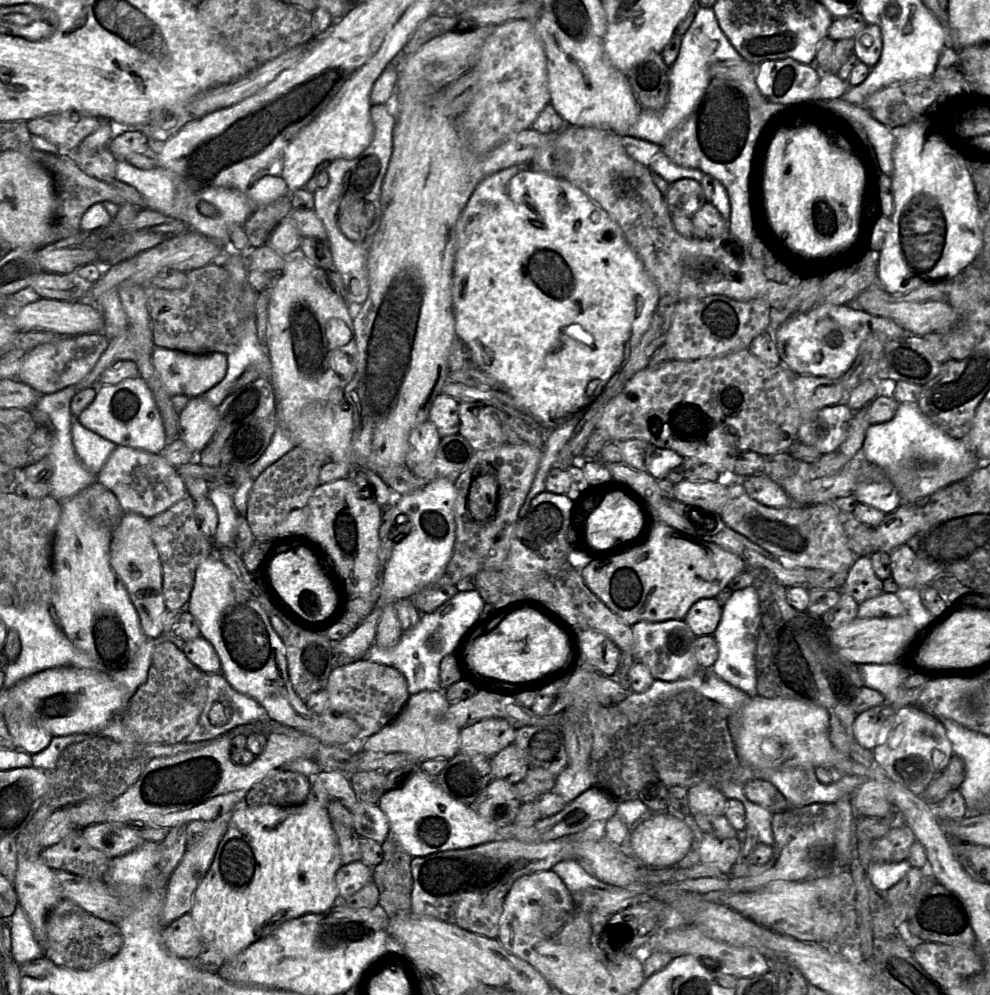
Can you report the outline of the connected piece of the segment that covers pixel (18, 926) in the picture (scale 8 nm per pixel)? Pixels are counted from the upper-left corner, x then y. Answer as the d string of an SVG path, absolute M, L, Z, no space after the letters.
M18 904L9 919L11 928L11 957L19 965L44 956L41 945L34 937L24 909Z

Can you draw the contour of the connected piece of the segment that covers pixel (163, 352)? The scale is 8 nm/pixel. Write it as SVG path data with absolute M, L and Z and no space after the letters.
M155 347L152 364L170 396L185 395L192 398L203 395L223 380L227 372L227 355L220 352L197 355Z

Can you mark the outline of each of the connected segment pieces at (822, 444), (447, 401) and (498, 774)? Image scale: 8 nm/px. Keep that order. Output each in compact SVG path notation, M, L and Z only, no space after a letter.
M845 402L824 407L802 420L797 442L816 448L822 455L829 454L845 440L853 416Z
M443 393L438 395L431 406L429 420L437 427L437 430L441 437L459 433L459 401L454 397Z
M513 743L491 757L494 779L516 784L524 780L529 769L522 752Z

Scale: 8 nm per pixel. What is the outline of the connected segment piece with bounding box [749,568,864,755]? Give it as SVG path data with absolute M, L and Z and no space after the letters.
M764 568L749 569L754 576L754 587L759 596L760 624L758 641L755 651L757 676L757 693L765 698L788 698L802 702L810 702L824 707L829 713L829 739L832 745L844 754L850 753L855 740L854 700L859 690L864 687L864 678L859 664L842 657L832 643L833 629L823 620L822 616L799 611L793 608L787 598L788 588L784 586L770 571Z

